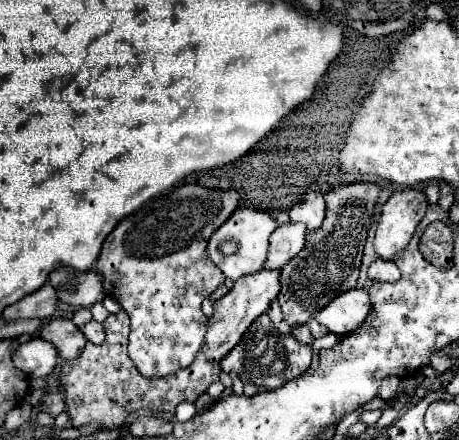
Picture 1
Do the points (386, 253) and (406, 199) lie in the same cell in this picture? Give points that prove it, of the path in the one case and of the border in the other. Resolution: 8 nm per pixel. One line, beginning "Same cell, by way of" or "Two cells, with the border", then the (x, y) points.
Same cell, by way of (398, 225)

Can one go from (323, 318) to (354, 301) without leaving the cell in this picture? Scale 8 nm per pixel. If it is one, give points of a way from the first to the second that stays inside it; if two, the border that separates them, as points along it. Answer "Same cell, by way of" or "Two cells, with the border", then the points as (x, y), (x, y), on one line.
Same cell, by way of (343, 317)

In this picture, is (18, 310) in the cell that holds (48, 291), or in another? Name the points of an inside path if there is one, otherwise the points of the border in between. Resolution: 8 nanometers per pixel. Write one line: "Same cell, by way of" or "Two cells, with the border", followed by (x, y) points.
Same cell, by way of (33, 300)

